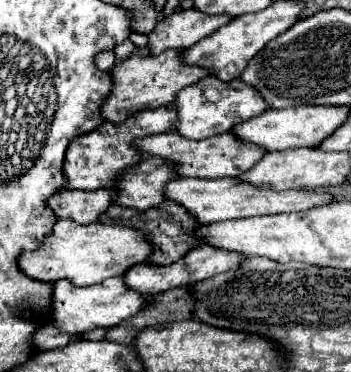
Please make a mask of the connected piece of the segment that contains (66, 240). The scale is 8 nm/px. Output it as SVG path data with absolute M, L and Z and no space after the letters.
M58 219L52 233L46 235L44 245L32 253L20 255L20 269L36 281L58 281L68 279L78 287L102 283L108 277L122 277L130 267L148 259L148 241L136 233L136 229L124 229L118 225L76 225L68 219Z

